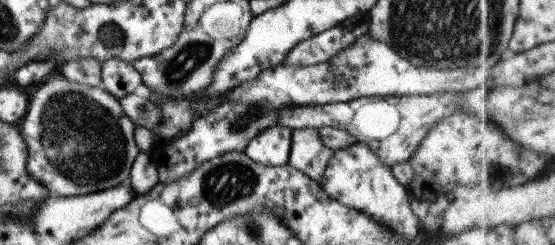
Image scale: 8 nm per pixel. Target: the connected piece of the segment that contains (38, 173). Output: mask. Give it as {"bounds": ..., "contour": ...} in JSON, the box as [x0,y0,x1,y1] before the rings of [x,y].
{"bounds":[17,75,141,197],"contour":[[[58,75],[46,81],[32,95],[28,111],[17,126],[28,149],[28,175],[46,187],[50,197],[76,197],[118,185],[131,187],[131,167],[141,152],[134,141],[136,126],[124,113],[118,98],[110,95],[103,87],[77,84]]]}

